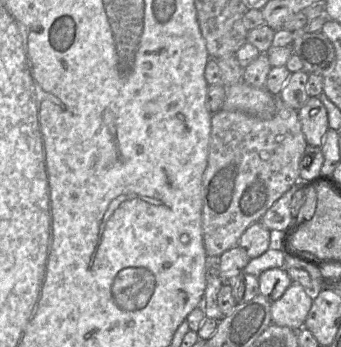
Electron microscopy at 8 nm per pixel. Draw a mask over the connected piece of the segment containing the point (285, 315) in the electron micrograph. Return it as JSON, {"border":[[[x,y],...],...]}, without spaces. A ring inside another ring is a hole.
{"border":[[[292,282],[279,299],[271,302],[272,324],[300,330],[311,305],[312,293]]]}

